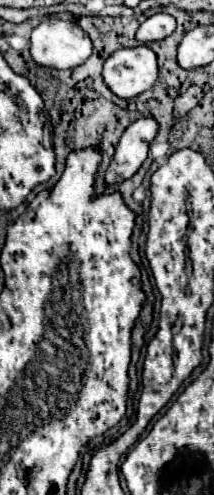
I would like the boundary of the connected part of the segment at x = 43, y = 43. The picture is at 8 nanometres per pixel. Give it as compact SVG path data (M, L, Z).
M41 22L31 32L31 56L39 66L75 68L91 56L91 40L75 22Z

